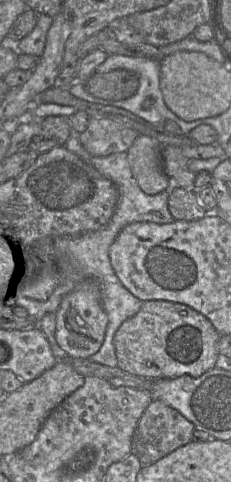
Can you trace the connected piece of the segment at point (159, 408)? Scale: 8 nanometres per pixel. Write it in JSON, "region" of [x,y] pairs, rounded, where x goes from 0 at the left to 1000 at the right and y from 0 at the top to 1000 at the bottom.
{"region":[[[658,830],[615,859],[567,917],[567,940],[619,967],[649,965],[831,915],[844,884],[766,851],[693,830]]]}

